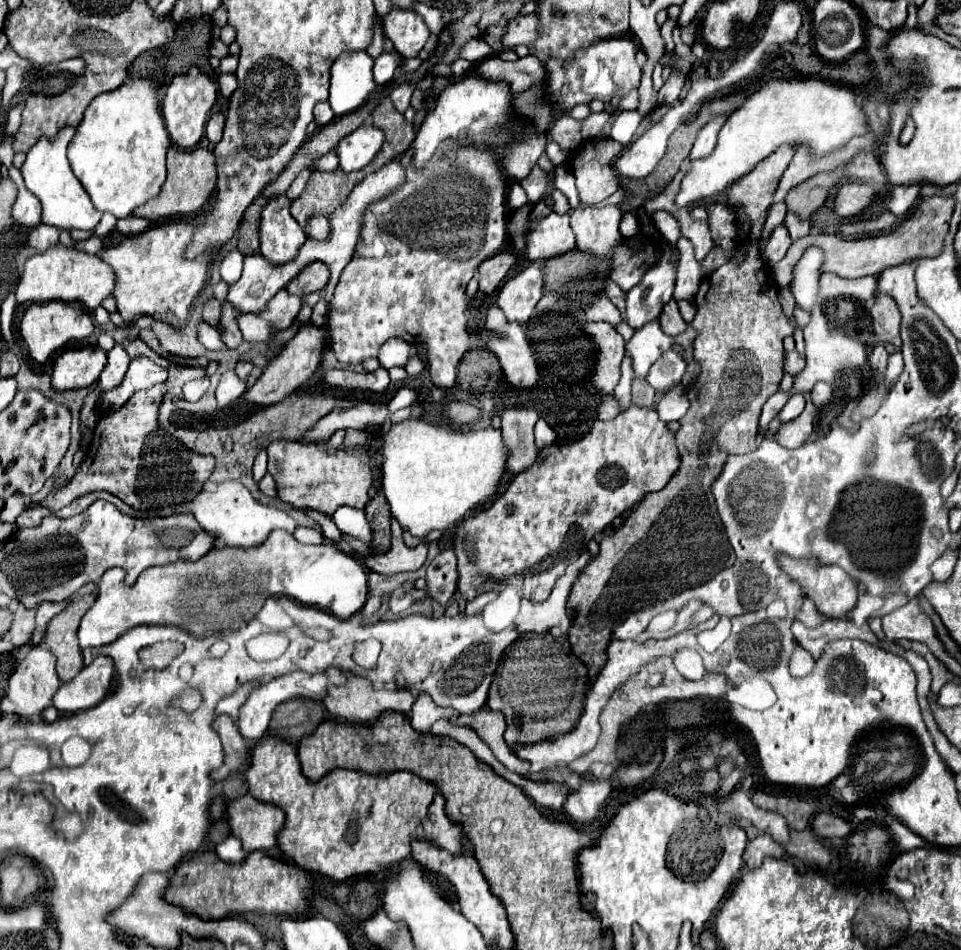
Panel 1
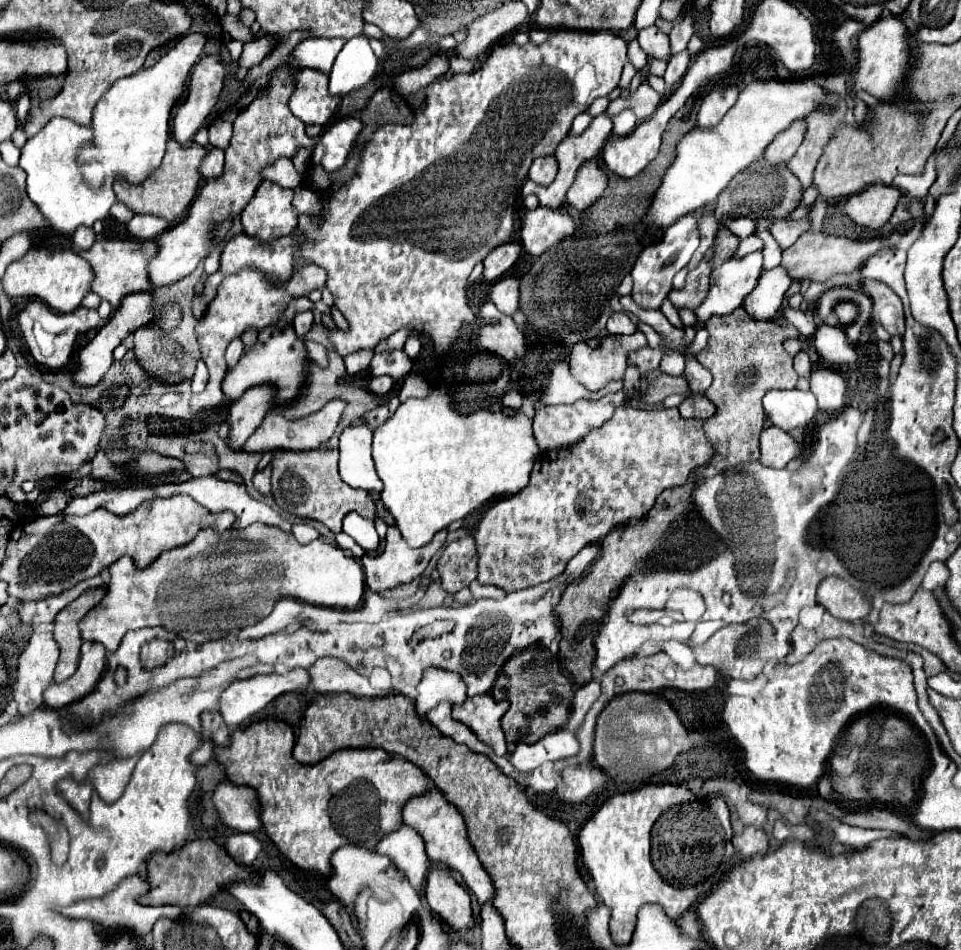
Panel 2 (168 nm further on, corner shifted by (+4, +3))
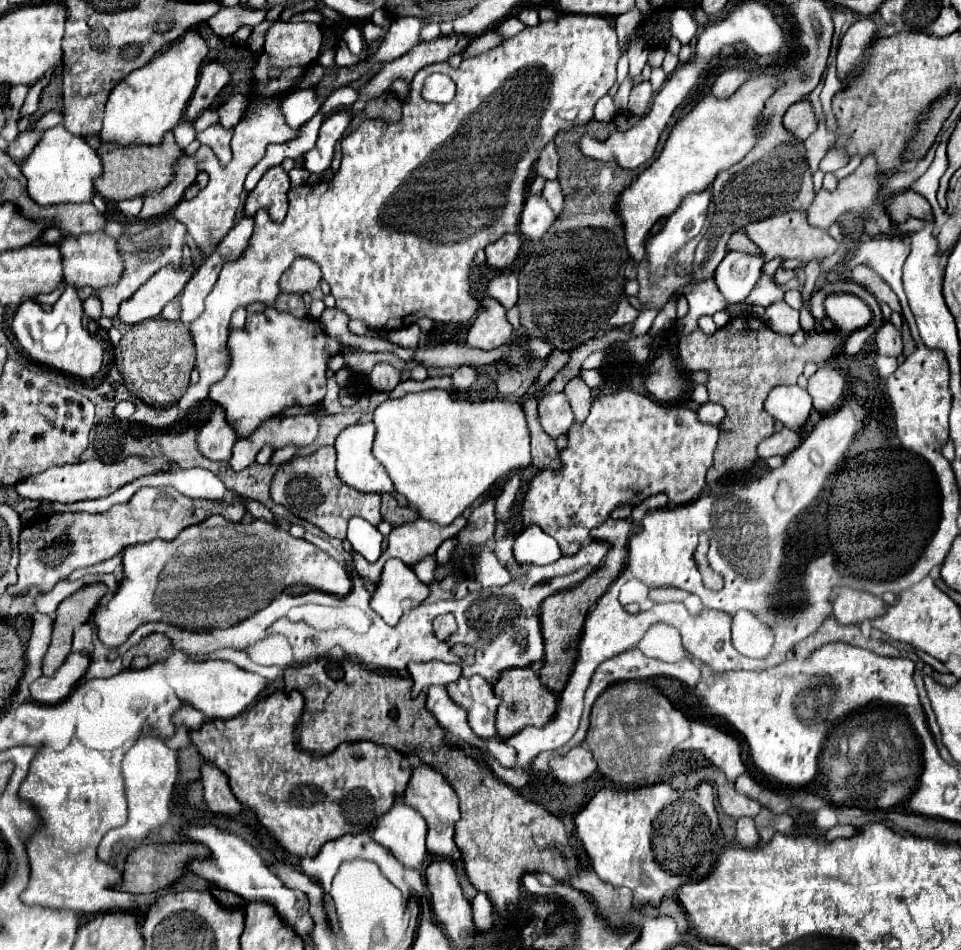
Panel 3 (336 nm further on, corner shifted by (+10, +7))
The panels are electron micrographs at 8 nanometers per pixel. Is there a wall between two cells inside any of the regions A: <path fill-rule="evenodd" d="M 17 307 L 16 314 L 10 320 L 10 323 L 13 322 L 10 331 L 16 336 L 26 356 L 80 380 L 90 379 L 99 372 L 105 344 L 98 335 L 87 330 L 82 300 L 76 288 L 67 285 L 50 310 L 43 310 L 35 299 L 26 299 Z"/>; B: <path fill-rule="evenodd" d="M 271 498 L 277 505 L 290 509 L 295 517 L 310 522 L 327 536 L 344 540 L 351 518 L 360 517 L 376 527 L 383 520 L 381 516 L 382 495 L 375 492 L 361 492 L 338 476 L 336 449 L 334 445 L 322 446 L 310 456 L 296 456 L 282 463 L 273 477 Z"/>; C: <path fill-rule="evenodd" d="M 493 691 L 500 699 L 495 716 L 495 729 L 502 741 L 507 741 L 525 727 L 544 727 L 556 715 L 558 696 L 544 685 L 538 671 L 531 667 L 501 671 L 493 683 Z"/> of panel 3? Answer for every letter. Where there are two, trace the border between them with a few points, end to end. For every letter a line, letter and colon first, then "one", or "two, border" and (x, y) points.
A: one
B: one
C: one

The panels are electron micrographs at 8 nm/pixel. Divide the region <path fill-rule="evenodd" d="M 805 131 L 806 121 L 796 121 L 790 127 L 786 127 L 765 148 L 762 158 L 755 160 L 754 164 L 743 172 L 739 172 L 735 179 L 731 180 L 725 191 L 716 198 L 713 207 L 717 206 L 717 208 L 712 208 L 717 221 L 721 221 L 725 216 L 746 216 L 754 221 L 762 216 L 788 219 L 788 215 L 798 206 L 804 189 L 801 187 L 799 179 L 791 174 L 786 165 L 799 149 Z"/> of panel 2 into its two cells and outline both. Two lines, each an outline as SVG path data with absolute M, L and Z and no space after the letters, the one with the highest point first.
M796 121L783 132L775 136L773 142L765 148L762 159L770 166L779 166L789 163L801 145L806 131L806 121Z
M759 158L731 180L725 191L716 198L713 207L717 208L712 208L712 211L717 221L721 221L725 216L746 216L754 221L762 216L788 219L788 215L798 206L803 191L799 179L791 174L786 164L770 166L770 163Z

